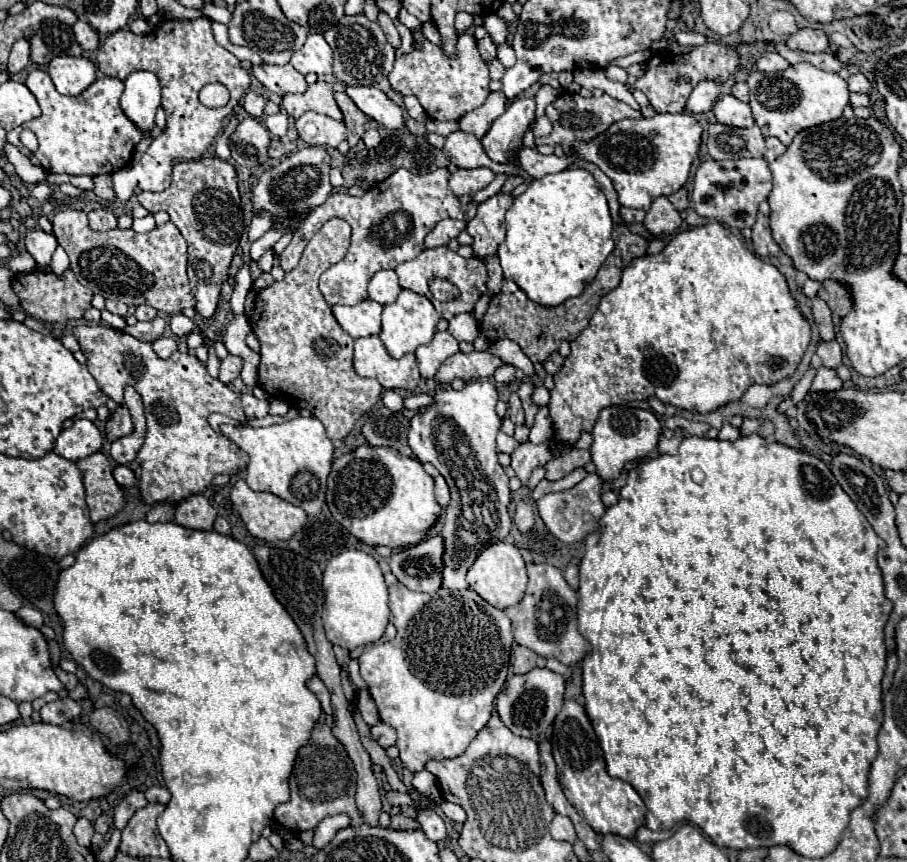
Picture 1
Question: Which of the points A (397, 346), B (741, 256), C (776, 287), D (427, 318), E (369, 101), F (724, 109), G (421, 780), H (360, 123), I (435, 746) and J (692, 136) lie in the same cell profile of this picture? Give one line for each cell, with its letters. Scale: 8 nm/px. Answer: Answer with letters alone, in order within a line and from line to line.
A D
B C
E
F
G
H
I
J

